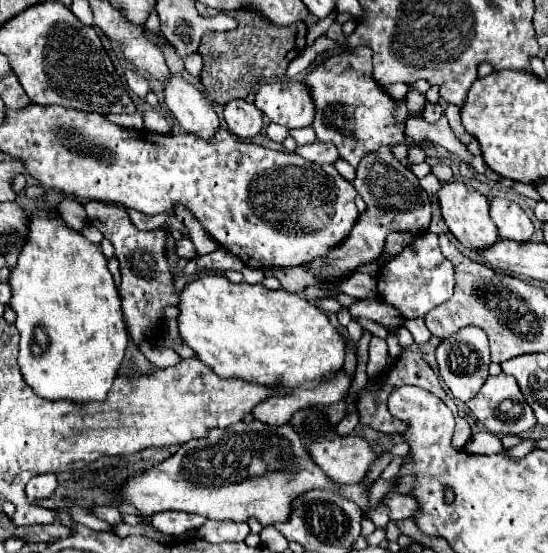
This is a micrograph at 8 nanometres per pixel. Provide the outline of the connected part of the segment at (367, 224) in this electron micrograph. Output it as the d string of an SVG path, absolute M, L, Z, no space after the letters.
M379 147L375 155L365 155L363 163L357 167L357 177L353 181L359 195L365 197L367 209L359 215L355 221L355 227L349 231L347 239L333 247L327 257L317 257L313 263L307 263L305 269L309 269L319 283L335 285L347 277L351 277L361 265L373 263L381 257L385 247L385 237L393 231L427 231L431 221L431 201L429 195L421 189L419 179L401 165L387 147Z

